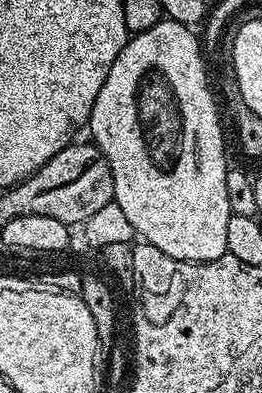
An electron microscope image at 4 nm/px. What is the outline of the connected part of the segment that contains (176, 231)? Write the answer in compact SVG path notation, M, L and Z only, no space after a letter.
M163 20L155 24L155 28L147 28L147 32L132 35L119 52L119 56L115 56L115 64L111 64L111 72L107 72L107 80L103 80L99 96L95 96L95 104L91 108L87 123L90 134L88 137L111 168L111 179L114 180L113 202L123 210L131 222L134 235L138 239L155 244L159 252L180 262L210 262L219 260L219 256L227 253L227 220L230 215L227 204L227 172L230 163L225 162L225 134L221 131L221 118L217 115L213 94L209 91L209 78L205 75L204 61L206 62L206 59L203 57L202 43L198 35L190 27L178 22Z

